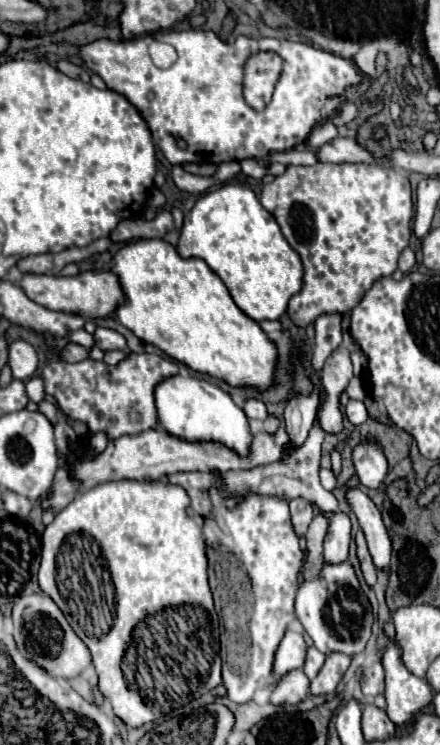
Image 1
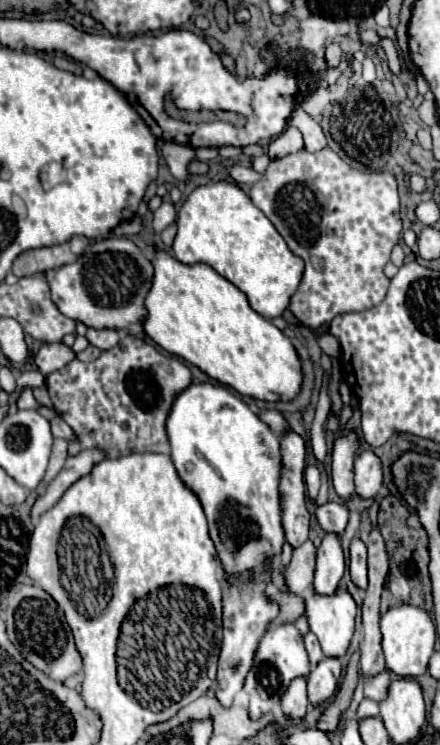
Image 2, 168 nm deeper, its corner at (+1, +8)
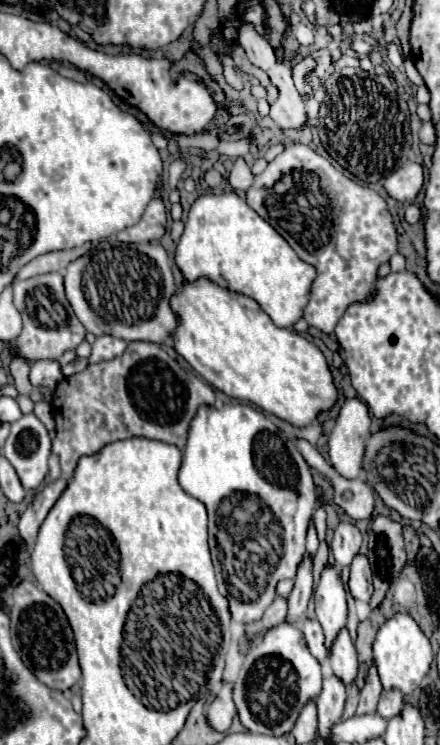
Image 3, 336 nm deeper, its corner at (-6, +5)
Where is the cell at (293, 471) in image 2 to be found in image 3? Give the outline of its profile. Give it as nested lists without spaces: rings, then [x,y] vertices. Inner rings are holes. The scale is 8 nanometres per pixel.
[[[306,555],[298,569],[298,575],[294,579],[294,589],[288,597],[288,615],[286,615],[288,623],[294,623],[298,617],[302,617],[306,613],[310,595],[312,595],[312,561]]]

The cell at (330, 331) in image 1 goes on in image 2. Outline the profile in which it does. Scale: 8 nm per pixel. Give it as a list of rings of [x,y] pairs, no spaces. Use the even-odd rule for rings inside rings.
[[[325,502],[325,504],[317,506],[315,516],[317,516],[317,520],[325,532],[343,534],[347,520],[349,520],[349,510],[341,502]]]

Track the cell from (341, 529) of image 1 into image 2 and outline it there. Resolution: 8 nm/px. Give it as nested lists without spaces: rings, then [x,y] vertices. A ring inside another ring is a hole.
[[[325,534],[321,546],[317,548],[317,568],[313,588],[319,594],[333,594],[341,582],[345,570],[345,558],[339,534]]]

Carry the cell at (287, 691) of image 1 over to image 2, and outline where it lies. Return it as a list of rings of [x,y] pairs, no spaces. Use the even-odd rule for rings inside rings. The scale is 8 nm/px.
[[[299,676],[289,684],[285,694],[281,696],[281,708],[291,720],[297,722],[297,720],[301,720],[305,716],[307,706],[309,706],[307,680],[305,680],[305,676]]]

